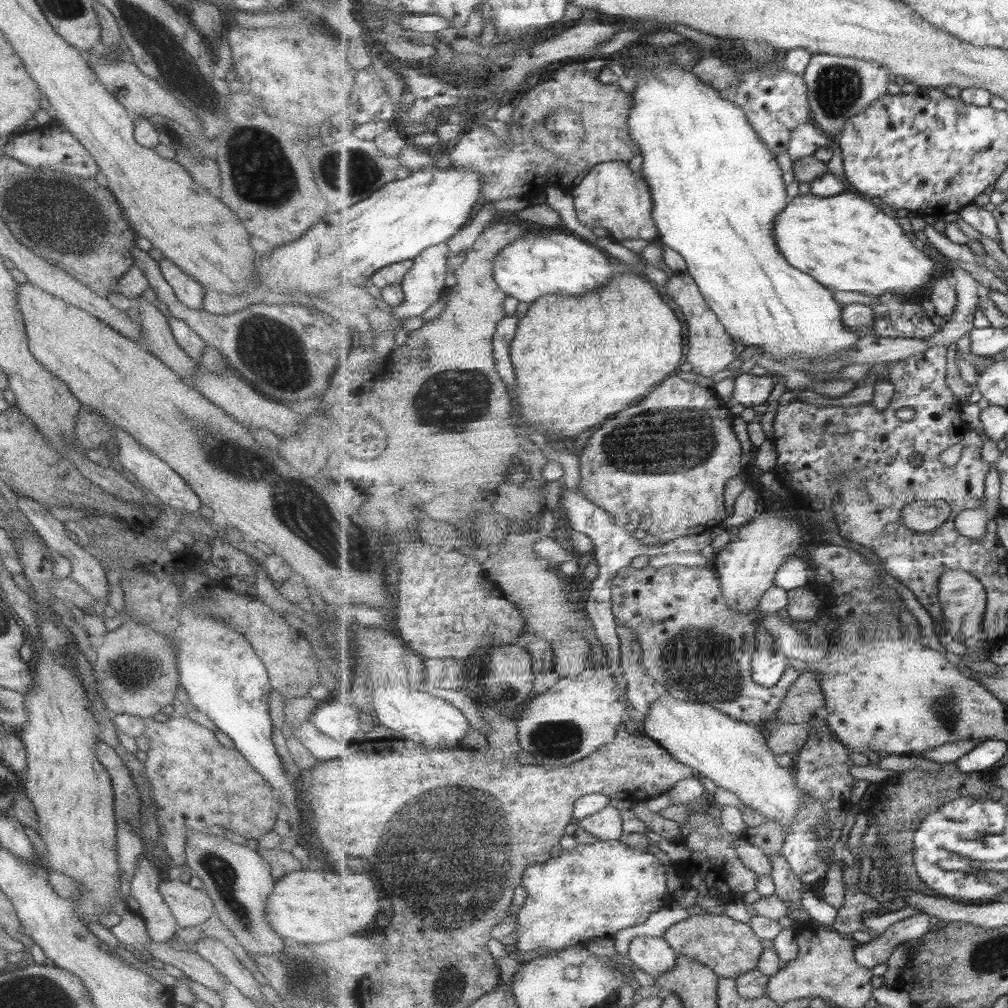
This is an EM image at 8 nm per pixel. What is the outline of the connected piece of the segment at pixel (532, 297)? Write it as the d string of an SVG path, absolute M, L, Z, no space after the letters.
M530 234L510 244L496 257L495 278L509 296L533 304L551 294L578 296L603 288L616 276L610 258L575 234Z

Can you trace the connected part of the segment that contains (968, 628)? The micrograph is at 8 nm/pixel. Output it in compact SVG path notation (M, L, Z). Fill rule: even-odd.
M962 569L948 571L942 577L940 588L947 637L967 642L973 640L974 636L981 635L986 622L986 612L989 609L989 596L986 585L980 577Z

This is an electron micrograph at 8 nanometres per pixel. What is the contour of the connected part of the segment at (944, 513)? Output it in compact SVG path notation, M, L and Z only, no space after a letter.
M944 499L914 501L904 509L904 520L914 532L934 532L944 526L953 513L953 506Z

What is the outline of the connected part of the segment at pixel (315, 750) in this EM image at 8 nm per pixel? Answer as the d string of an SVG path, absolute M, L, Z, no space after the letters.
M309 721L304 722L299 730L289 734L304 745L318 761L328 761L341 757L340 752L348 752L348 757L350 757L354 747L354 743L350 741L334 741L326 734L319 732L318 728Z

